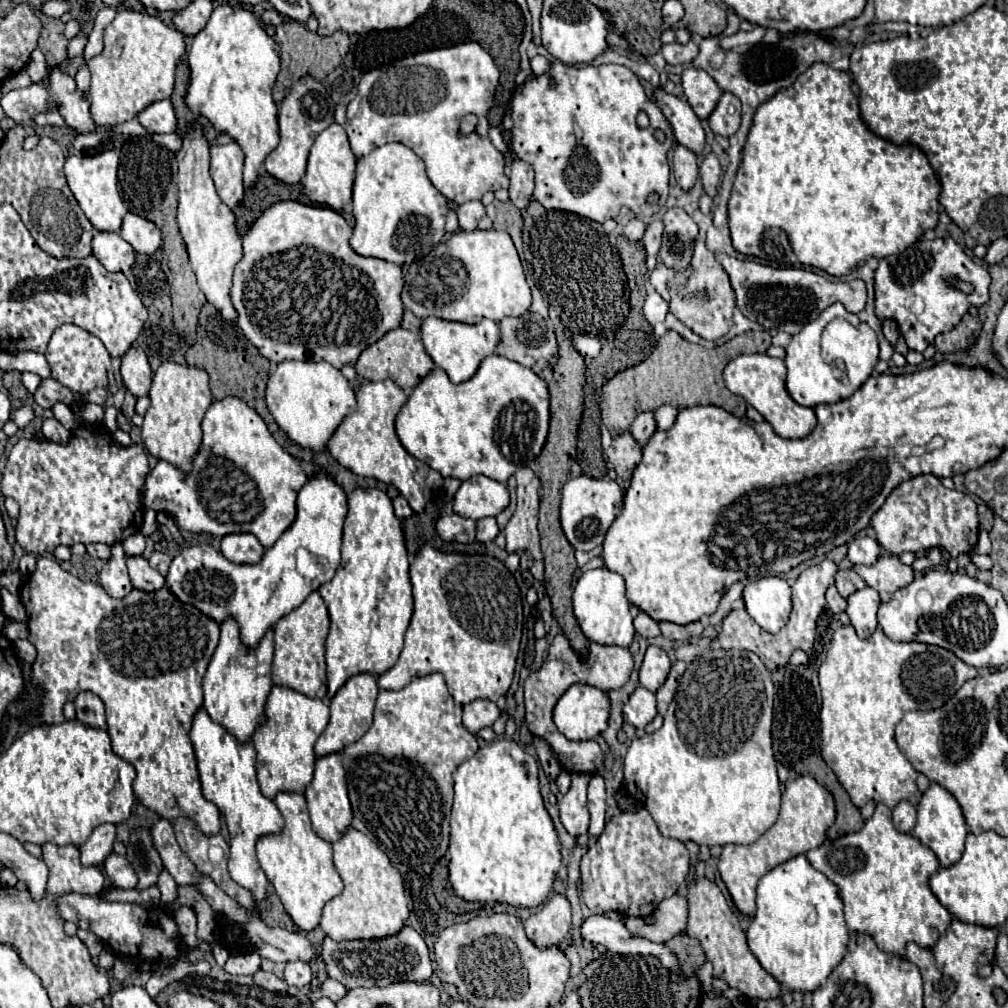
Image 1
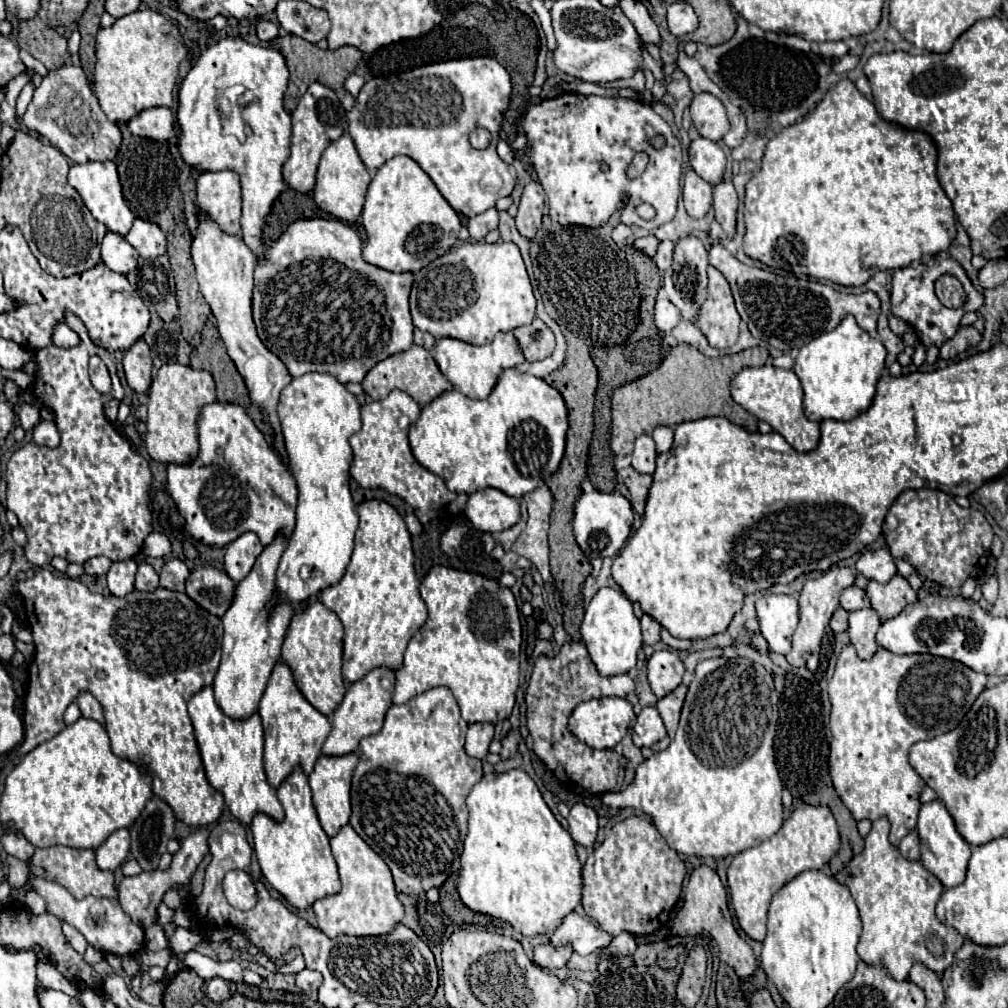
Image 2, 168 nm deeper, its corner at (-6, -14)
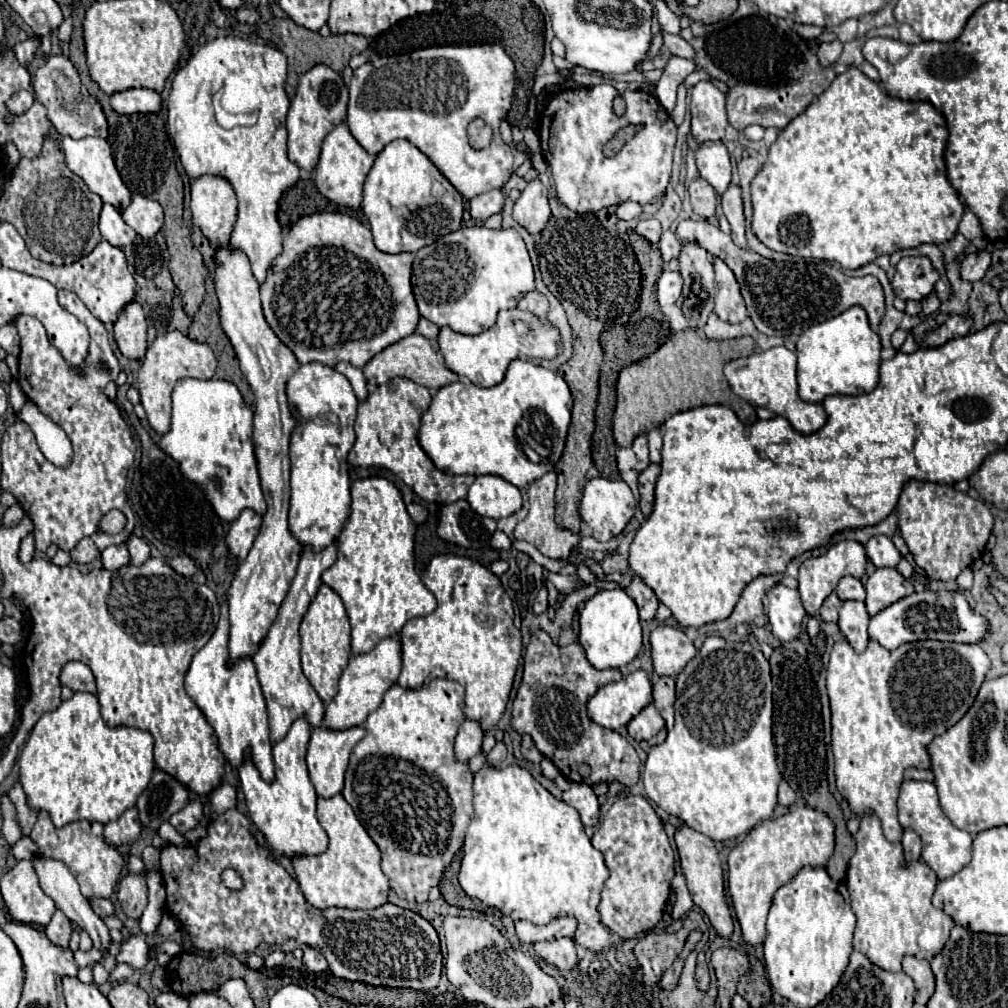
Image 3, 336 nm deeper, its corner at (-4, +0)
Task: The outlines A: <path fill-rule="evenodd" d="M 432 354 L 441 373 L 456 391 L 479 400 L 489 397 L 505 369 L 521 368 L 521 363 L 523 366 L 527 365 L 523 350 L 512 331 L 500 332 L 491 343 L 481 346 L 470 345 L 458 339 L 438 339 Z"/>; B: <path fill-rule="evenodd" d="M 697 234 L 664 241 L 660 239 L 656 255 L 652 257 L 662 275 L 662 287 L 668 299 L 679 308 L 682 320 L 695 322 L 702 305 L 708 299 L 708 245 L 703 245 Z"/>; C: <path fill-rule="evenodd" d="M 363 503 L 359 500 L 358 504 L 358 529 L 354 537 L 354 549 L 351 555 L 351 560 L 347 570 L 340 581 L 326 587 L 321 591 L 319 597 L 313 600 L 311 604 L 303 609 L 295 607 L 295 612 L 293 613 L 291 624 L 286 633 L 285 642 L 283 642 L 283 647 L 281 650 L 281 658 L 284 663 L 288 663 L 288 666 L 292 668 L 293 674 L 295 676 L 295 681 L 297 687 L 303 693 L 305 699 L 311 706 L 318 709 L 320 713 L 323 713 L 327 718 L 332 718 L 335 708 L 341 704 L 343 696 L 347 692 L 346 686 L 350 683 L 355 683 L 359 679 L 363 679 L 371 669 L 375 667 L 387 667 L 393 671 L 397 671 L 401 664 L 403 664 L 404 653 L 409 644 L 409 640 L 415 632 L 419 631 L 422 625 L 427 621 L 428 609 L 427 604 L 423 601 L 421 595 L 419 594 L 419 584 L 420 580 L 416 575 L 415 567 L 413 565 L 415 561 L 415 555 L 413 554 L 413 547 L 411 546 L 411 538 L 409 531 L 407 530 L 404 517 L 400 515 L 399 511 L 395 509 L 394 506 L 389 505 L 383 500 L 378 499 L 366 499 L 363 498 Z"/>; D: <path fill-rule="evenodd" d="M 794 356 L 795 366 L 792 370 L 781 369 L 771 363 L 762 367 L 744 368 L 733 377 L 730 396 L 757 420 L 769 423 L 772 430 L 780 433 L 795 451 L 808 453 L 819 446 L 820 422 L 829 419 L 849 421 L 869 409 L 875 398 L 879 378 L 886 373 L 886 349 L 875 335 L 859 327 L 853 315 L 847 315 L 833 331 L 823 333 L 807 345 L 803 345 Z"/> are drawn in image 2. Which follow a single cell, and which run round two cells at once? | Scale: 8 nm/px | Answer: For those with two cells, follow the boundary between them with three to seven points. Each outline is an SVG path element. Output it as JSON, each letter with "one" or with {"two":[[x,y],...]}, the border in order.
{"A":"one","B":{"two":[[675,239],[671,263],[662,274]]},"C":{"two":[[319,597],[334,612],[342,624],[341,675],[347,684]]},"D":{"two":[[792,369],[803,391],[801,398],[804,414],[810,420],[819,422]]}}

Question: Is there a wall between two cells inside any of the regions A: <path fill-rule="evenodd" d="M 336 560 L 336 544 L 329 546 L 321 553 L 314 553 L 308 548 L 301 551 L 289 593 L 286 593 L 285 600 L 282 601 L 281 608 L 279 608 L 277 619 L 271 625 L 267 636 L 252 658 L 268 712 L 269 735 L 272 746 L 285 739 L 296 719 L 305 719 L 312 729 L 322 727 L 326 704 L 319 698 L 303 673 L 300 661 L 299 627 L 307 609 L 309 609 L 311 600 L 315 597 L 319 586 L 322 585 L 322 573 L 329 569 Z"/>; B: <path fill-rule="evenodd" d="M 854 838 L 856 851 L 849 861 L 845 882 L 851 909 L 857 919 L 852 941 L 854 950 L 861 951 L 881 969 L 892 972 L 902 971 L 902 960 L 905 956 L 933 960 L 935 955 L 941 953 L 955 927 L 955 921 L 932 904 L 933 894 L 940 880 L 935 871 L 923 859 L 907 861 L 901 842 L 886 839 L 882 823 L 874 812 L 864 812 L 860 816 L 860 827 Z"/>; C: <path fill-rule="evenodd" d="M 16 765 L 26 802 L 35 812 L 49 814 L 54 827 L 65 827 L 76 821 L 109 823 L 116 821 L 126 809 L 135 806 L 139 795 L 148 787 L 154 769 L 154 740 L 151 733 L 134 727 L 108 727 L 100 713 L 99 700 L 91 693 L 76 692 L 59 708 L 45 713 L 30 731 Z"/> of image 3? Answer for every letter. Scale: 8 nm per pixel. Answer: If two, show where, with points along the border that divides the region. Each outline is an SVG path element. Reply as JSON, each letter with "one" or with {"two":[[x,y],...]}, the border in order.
{"A":"one","B":"one","C":"one"}

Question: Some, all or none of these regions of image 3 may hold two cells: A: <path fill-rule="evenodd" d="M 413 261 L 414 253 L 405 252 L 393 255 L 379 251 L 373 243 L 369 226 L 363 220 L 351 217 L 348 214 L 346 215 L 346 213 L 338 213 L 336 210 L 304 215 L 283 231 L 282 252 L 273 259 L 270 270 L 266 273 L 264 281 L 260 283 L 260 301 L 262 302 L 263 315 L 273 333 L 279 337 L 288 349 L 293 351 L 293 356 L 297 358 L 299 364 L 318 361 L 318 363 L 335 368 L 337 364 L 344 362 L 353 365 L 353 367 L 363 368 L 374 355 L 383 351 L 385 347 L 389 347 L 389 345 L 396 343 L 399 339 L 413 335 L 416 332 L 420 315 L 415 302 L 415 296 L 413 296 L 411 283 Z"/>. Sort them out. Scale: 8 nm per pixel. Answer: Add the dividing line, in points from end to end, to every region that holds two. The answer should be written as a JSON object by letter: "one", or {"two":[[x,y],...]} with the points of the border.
{"A":"one"}

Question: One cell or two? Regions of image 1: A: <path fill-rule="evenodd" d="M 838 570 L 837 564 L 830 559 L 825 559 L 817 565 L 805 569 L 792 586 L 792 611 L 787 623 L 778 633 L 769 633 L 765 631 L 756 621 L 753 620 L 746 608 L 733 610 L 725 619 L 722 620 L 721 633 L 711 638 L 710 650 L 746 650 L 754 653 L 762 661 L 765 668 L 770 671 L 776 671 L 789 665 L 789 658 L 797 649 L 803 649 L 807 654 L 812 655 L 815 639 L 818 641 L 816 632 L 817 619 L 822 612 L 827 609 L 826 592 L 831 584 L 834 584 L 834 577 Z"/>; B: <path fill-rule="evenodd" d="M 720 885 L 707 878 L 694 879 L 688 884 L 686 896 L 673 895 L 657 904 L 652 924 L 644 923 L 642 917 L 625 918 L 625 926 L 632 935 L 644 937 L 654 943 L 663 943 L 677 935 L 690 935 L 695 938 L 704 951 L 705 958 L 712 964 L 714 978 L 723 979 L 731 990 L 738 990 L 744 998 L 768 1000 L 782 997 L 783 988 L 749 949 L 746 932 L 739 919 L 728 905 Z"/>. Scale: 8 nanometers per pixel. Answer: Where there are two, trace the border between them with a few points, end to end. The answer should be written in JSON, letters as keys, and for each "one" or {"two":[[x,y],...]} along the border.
{"A":"one","B":{"two":[[686,896],[685,899],[688,904],[686,933]]}}

